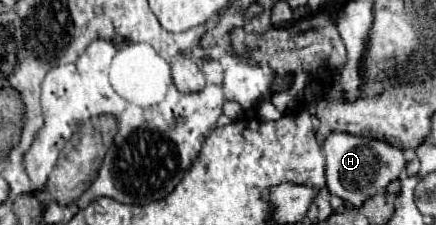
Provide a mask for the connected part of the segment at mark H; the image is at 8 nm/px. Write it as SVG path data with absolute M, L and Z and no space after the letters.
M333 132L323 142L325 152L325 176L327 176L327 188L331 194L339 196L347 204L359 208L365 200L373 198L379 190L387 188L389 182L397 180L399 174L405 170L405 158L403 150L371 138L359 138L353 134L341 134Z

